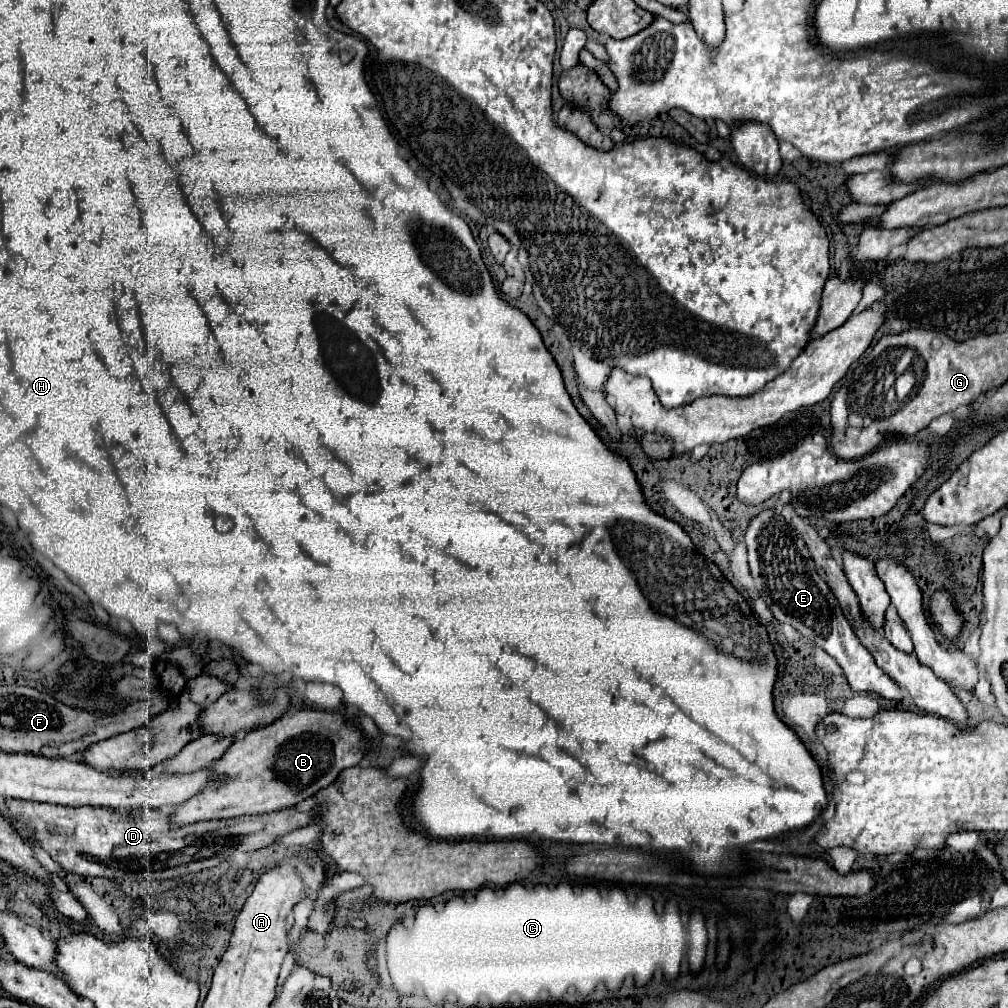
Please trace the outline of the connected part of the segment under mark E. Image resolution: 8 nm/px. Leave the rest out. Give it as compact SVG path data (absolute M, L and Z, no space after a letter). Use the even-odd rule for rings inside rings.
M764 509L762 513L750 519L746 527L746 547L750 573L756 581L760 597L768 603L768 607L780 623L790 623L806 639L818 643L830 657L834 657L836 663L842 667L852 691L878 693L880 697L892 701L900 701L904 697L898 685L874 663L870 651L858 641L838 601L832 597L828 585L816 573L806 543L796 537L796 533L788 527L784 517L776 513L776 509ZM784 563L796 565L796 575L786 575L786 569L794 567L784 567Z

